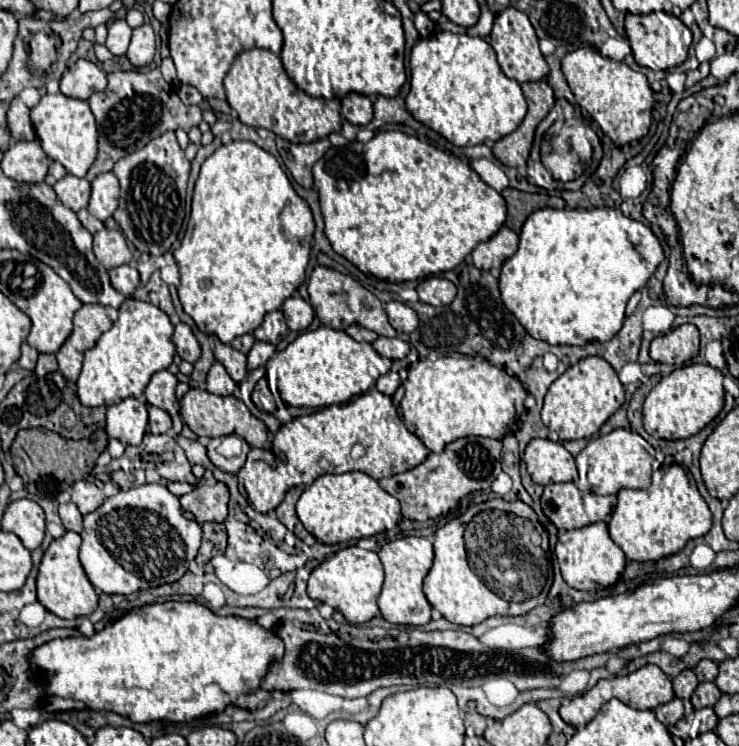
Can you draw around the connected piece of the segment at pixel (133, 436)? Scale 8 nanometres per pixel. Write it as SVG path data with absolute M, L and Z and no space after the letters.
M126 398L108 406L106 432L110 438L118 438L122 444L138 446L146 434L148 408L138 398Z

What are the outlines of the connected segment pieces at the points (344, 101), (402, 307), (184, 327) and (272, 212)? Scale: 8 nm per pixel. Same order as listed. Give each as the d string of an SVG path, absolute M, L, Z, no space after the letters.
M350 92L346 96L340 98L341 116L344 116L348 122L358 124L358 126L366 126L372 120L372 100L364 94L358 92Z
M396 300L388 302L386 304L386 314L390 318L390 324L400 334L410 334L410 332L414 332L418 328L418 316L416 316L416 312L410 306L406 306L404 302L396 302Z
M176 324L174 328L174 334L172 334L172 342L176 346L176 352L182 356L182 360L188 360L188 362L196 362L198 356L200 356L200 344L198 340L194 338L192 330L188 324Z
M238 140L222 144L202 164L194 186L188 228L180 248L174 250L180 266L178 296L184 312L196 322L200 332L216 336L224 344L230 344L236 336L252 334L262 324L264 314L280 310L284 300L304 282L312 234L312 212L294 192L278 160L254 142Z

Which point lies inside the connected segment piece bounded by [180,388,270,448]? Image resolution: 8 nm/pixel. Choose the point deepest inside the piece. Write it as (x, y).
(207, 414)

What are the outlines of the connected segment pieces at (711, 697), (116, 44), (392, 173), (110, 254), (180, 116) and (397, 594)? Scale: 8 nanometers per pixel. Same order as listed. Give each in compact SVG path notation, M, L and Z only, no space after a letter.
M702 682L694 694L692 694L692 706L695 709L706 708L706 706L714 706L716 700L720 698L720 688L714 682Z
M112 20L108 24L108 38L106 38L106 46L112 54L122 56L128 50L130 44L130 36L132 36L132 28L126 24L126 20Z
M398 130L378 132L366 144L348 142L344 148L332 146L314 164L312 172L326 222L324 232L334 252L352 262L360 272L388 282L420 280L456 268L478 242L494 236L506 220L504 198L468 162Z
M104 228L94 234L94 254L106 270L132 262L132 252L126 246L126 238L116 228Z
M160 68L152 70L118 70L108 74L106 90L88 98L92 114L98 122L98 158L86 174L86 180L94 180L102 172L110 172L112 166L126 154L144 148L152 138L162 136L168 130L190 130L200 124L202 110L198 106L186 106L168 82L164 82Z
M402 536L398 540L386 542L380 552L378 552L382 566L384 566L384 586L378 596L378 608L384 620L392 624L402 624L402 626L420 626L430 622L430 610L432 606L428 604L424 592L422 592L422 580L428 574L432 566L432 542L428 538L417 536Z

